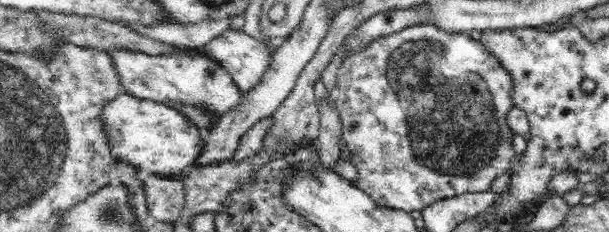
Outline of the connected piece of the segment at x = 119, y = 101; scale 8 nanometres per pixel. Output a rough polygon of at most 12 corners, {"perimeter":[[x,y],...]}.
{"perimeter":[[128,93],[104,112],[112,157],[177,176],[206,138],[169,103]]}

